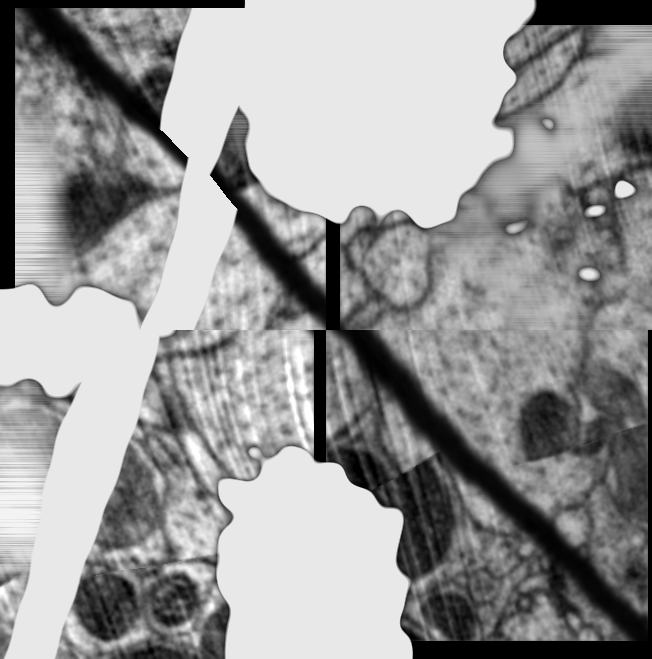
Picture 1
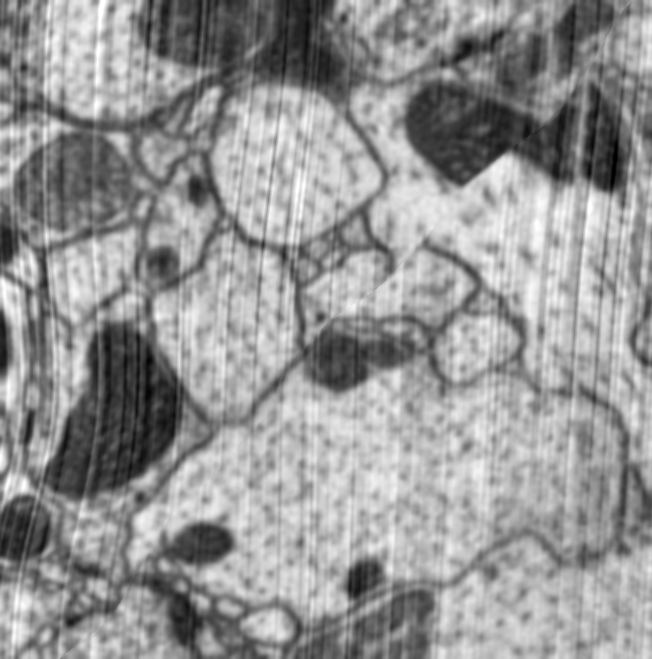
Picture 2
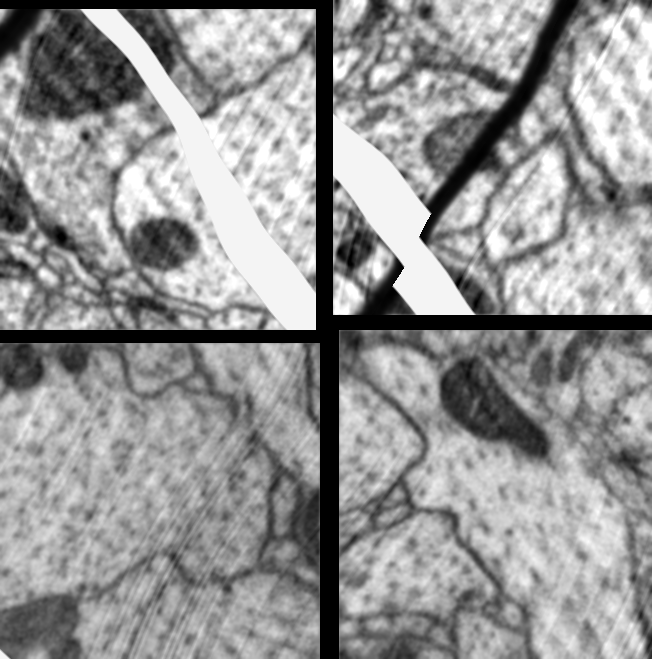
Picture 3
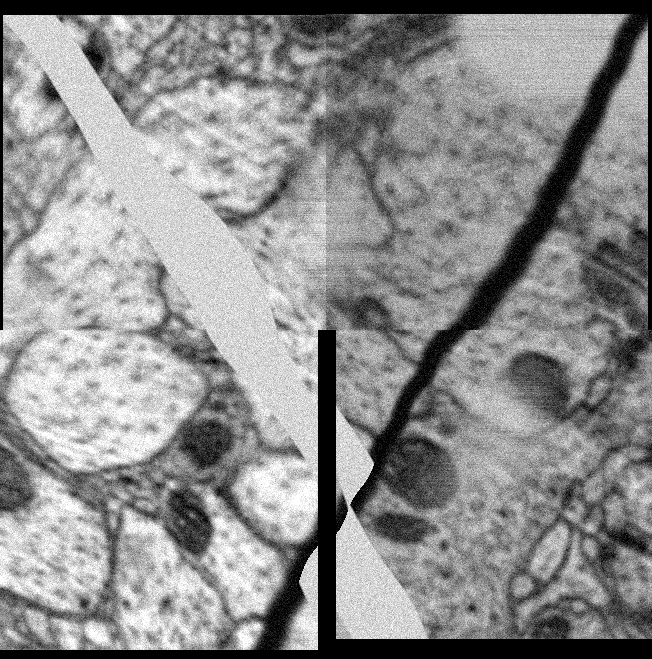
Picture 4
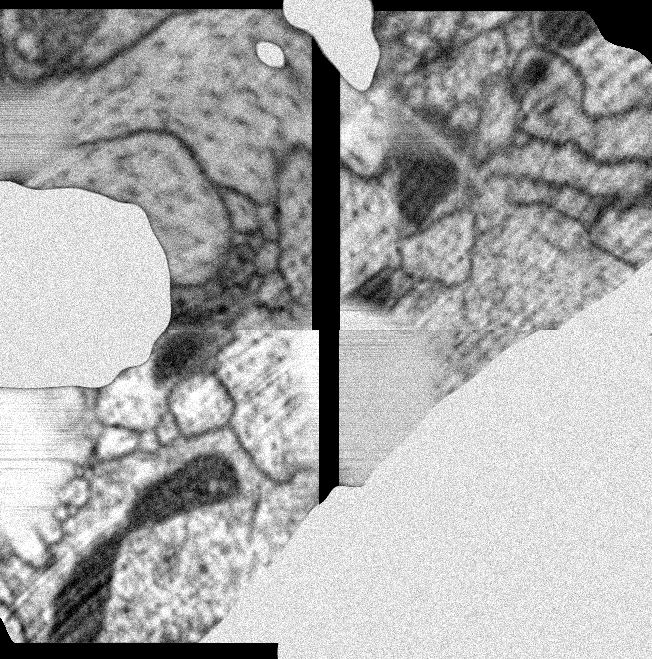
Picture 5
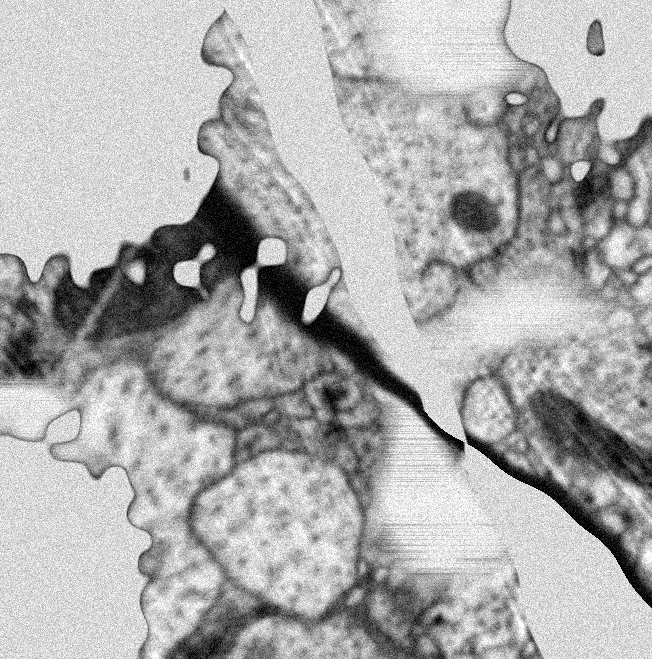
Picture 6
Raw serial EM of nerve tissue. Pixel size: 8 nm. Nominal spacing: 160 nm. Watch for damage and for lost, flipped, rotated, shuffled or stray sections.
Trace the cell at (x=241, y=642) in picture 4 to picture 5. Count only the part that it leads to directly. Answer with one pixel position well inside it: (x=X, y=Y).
(x=115, y=442)

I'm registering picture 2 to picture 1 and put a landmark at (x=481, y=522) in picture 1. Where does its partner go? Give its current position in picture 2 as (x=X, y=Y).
(x=125, y=527)

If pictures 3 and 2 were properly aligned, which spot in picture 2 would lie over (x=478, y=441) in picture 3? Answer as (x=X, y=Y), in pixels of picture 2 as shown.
(x=444, y=153)

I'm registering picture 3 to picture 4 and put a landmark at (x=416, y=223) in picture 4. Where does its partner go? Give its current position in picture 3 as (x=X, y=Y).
(x=160, y=417)

